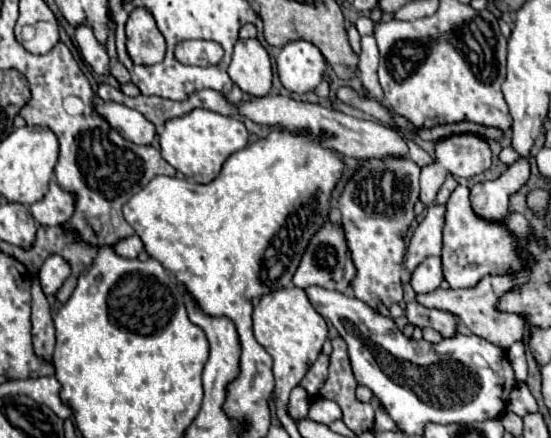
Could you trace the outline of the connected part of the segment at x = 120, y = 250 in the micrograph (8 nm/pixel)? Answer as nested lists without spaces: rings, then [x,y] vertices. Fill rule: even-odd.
[[[137,235],[129,237],[129,239],[121,239],[121,243],[115,243],[113,249],[117,251],[117,255],[127,257],[127,259],[137,259],[137,255],[143,251],[143,243]]]

